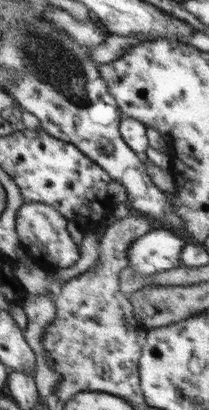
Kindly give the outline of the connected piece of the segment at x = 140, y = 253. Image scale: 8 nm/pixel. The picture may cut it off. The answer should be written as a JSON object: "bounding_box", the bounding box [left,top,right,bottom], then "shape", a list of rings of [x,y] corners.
{"bounding_box":[127,227,188,275],"shape":[[[154,227],[129,245],[127,265],[139,275],[168,271],[180,265],[180,252],[188,241],[169,228]]]}

